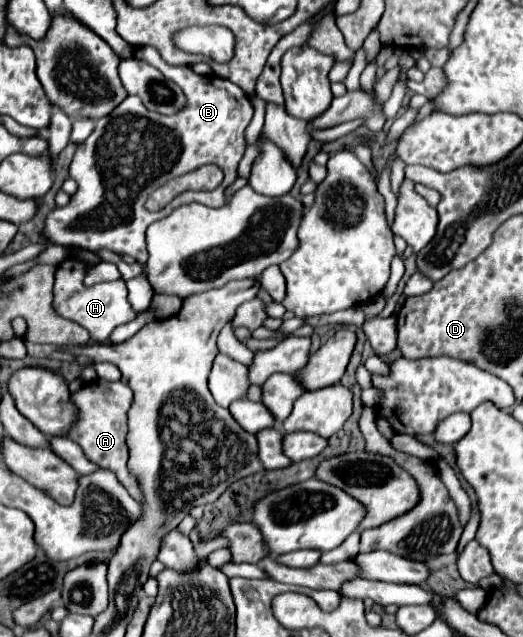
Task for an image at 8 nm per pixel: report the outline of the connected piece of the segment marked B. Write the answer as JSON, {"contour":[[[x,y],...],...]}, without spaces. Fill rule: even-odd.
{"contour":[[[140,47],[134,55],[176,83],[186,93],[188,105],[184,111],[168,117],[148,111],[136,99],[124,99],[112,115],[98,119],[92,135],[78,147],[70,165],[70,177],[76,179],[78,193],[72,195],[72,201],[66,207],[56,207],[46,217],[44,235],[48,241],[62,247],[80,247],[88,251],[106,247],[118,255],[128,253],[144,265],[148,261],[144,233],[150,223],[190,201],[208,207],[222,207],[226,203],[224,189],[236,179],[238,163],[246,151],[244,129],[248,127],[254,109],[248,95],[226,79],[198,75],[190,67],[172,67],[164,63],[154,47]],[[230,91],[236,91],[236,97],[232,97]],[[208,163],[214,163],[224,171],[222,185],[214,191],[198,191],[196,195],[190,191],[180,193],[164,209],[156,213],[146,211],[144,203],[152,191],[166,181]]]}

